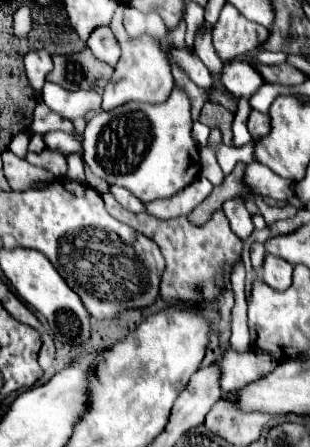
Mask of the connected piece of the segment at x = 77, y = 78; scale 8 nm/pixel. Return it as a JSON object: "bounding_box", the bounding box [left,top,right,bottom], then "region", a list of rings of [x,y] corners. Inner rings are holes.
{"bounding_box":[47,49,113,93],"region":[[[89,49],[73,55],[55,55],[53,71],[47,75],[47,81],[57,83],[67,91],[91,89],[103,93],[113,69],[103,61],[97,61]]]}

